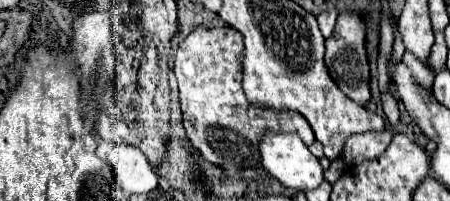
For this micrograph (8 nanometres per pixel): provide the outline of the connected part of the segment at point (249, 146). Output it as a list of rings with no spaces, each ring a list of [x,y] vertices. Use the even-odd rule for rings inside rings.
[[[220,26],[220,28],[196,28],[192,30],[178,46],[178,52],[174,56],[174,74],[178,80],[180,90],[180,106],[182,106],[182,124],[186,128],[188,138],[192,144],[202,152],[202,156],[220,166],[220,168],[256,168],[260,166],[260,136],[266,132],[296,132],[300,138],[310,146],[316,138],[310,128],[310,124],[302,118],[302,114],[296,112],[274,112],[266,108],[254,108],[244,92],[242,92],[242,54],[244,54],[244,42],[242,34],[232,26]]]

